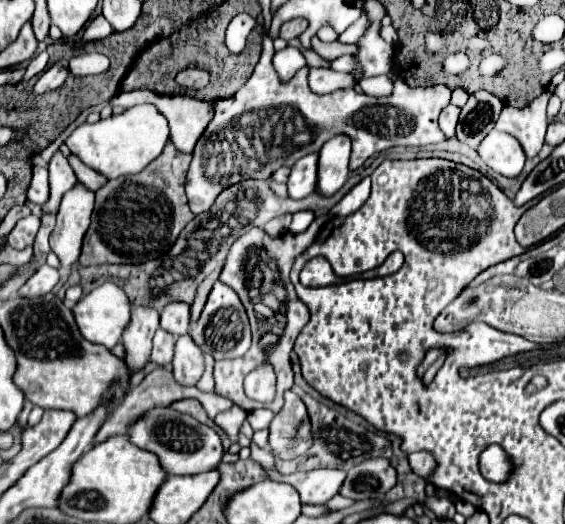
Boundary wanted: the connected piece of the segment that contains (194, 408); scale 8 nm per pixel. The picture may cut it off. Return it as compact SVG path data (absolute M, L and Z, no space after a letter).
M178 400L172 404L174 410L182 412L182 414L192 414L192 416L198 416L200 420L204 420L208 426L212 426L216 430L216 422L206 414L204 406L198 402L198 400Z

